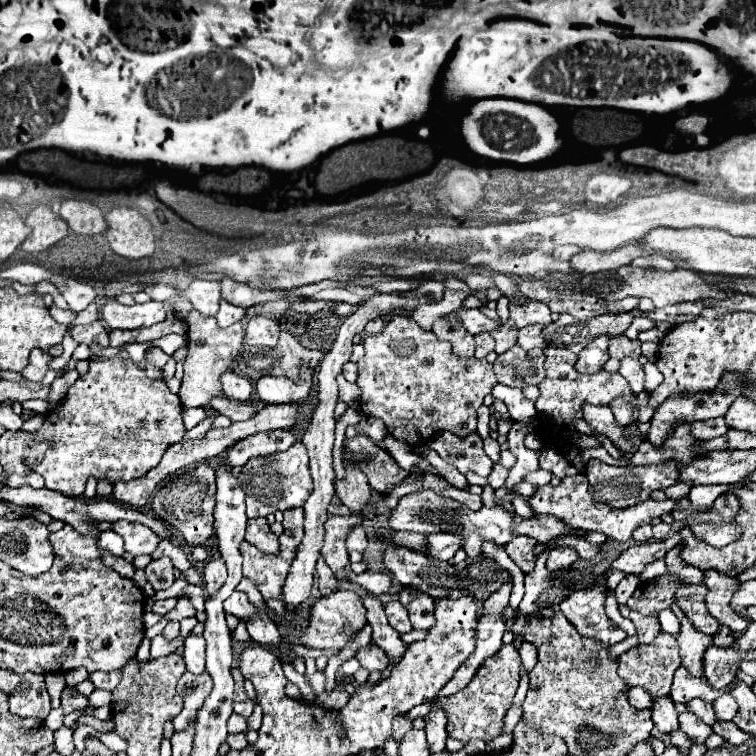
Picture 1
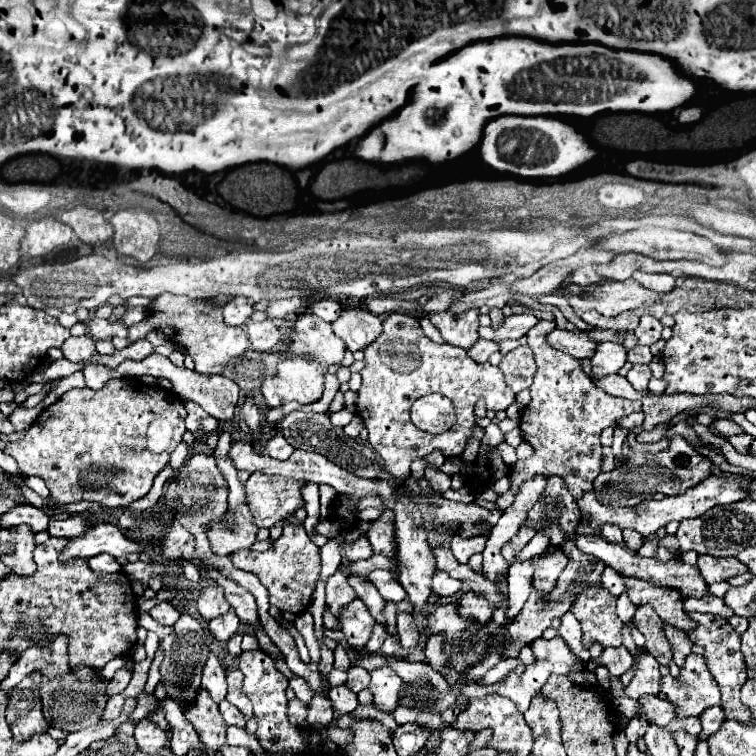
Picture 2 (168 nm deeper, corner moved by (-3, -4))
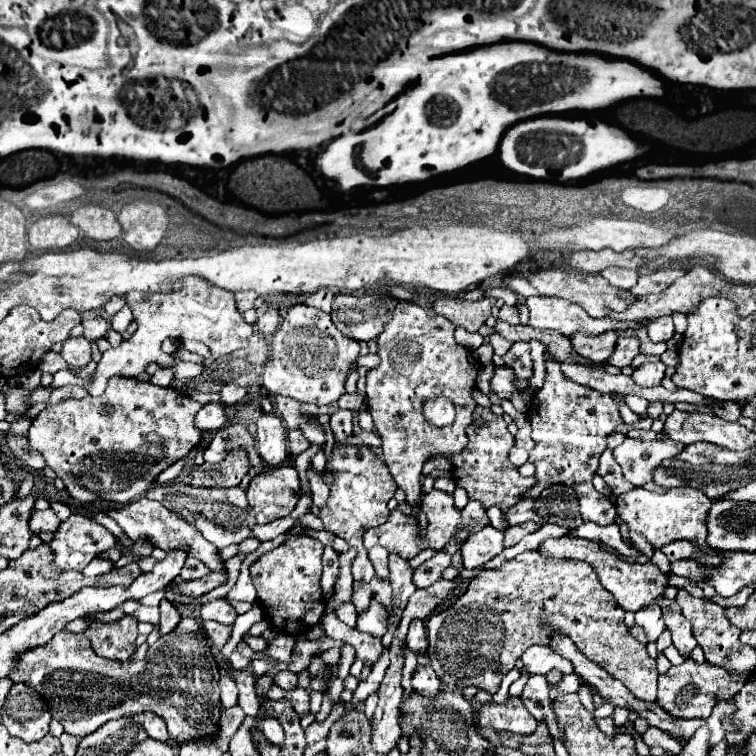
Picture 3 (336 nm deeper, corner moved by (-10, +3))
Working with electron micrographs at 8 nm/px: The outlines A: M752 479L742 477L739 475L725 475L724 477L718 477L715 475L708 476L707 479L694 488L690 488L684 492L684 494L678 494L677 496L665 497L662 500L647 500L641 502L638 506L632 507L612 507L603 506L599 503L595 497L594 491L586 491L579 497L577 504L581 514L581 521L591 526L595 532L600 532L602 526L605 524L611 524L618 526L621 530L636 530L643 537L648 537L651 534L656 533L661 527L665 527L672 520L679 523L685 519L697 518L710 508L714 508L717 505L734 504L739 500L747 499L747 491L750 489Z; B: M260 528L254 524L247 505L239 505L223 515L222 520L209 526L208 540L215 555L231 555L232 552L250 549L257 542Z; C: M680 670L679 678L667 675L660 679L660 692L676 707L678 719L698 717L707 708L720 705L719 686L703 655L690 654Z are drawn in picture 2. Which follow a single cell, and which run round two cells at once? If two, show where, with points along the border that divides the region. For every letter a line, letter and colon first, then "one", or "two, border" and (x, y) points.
A: one
B: one
C: one

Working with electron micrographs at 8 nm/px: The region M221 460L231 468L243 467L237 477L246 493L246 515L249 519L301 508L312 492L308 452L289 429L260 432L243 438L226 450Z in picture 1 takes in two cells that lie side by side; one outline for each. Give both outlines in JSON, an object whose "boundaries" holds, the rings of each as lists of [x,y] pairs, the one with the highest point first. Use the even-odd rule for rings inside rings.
{"boundaries":[[[[278,429],[267,432],[260,432],[239,440],[228,448],[222,455],[221,460],[227,466],[244,466],[251,458],[260,456],[275,455],[277,452],[284,452],[296,443],[295,433],[289,429]]],[[[300,440],[284,452],[251,458],[237,477],[240,487],[246,493],[246,515],[249,519],[266,517],[268,514],[285,512],[291,508],[301,508],[313,489],[308,452]]]]}

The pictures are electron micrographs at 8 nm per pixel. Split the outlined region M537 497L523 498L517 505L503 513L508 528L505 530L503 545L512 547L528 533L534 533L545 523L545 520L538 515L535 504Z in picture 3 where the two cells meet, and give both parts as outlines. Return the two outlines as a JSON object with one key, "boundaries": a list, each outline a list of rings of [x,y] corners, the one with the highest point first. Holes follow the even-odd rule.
{"boundaries":[[[[537,497],[523,498],[517,505],[510,508],[508,512],[503,513],[507,526],[513,526],[517,524],[525,523],[526,521],[534,521],[538,525],[543,525],[545,520],[538,515],[535,504]]],[[[526,521],[522,524],[517,524],[513,526],[508,526],[508,528],[505,530],[504,538],[503,538],[503,545],[504,547],[512,547],[516,545],[516,543],[519,543],[519,541],[524,537],[525,535],[528,535],[528,533],[534,533],[537,531],[537,529],[540,527],[540,525],[536,524],[534,521]]]]}

